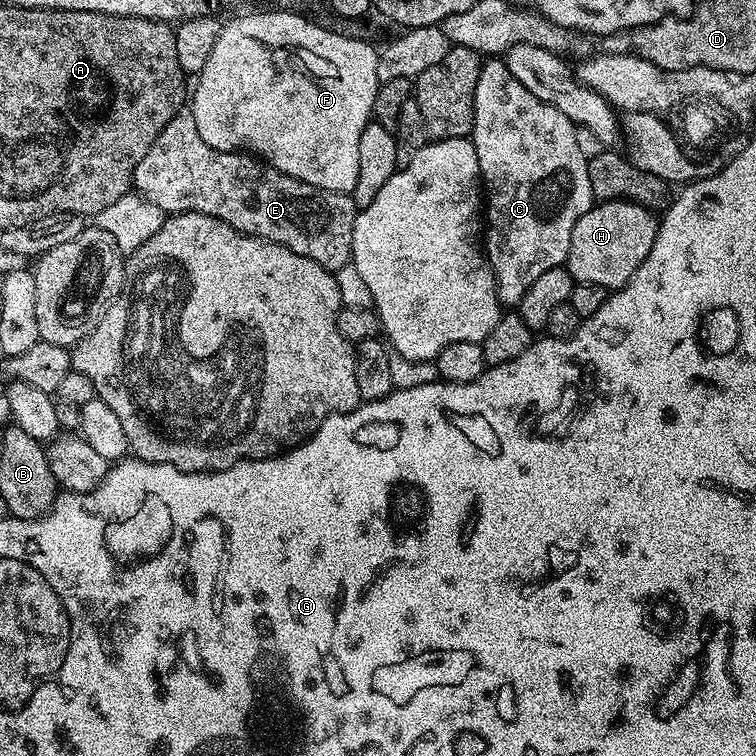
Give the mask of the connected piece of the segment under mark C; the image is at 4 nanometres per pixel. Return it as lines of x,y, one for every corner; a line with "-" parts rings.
488,58
481,63
478,86
474,90
474,126
470,139
478,154
480,178
483,181
482,188
486,193
486,227
482,232
482,247
488,257
488,265
494,270
496,293
505,309
515,309
522,302
522,294
526,294
526,290
530,290
532,283
541,274
546,274
546,270
561,267
567,261
570,250
570,234
574,234
574,226
578,226
578,218
582,218
582,214
590,211
594,203
590,174
588,173
589,157
584,156
578,146
576,129
577,125
573,124
570,118
566,118
566,114
562,114
562,110
554,110
554,106
534,98
534,94
530,94
530,90
526,90
526,86
522,86
522,82
518,82
518,78
514,78
514,74
510,74
503,59

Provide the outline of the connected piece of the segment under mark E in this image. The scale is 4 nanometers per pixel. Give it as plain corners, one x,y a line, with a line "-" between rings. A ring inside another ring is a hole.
182,110
174,118
170,118
170,122
166,122
162,134
158,134
158,138
154,138
154,146
150,146
150,150
146,150
146,158
142,158
142,162
138,162
138,170
134,170
132,182
135,191
139,193
140,196
144,197
145,200
149,200
165,214
175,214
178,212
206,214
207,216
218,218
230,226
234,226
234,230
244,232
248,236
260,236
264,240
278,242
282,246
294,250
294,254
302,254
302,258
310,258
314,262
318,262
318,266
322,266
327,272
336,274
339,273
339,268
349,267
352,259
354,226
358,213
356,202
349,193
331,192
330,190
322,190
318,186
310,186
298,178
290,178
286,174
282,174
276,168
269,168
267,164
261,162
259,159
253,158
251,155
243,152
223,152
222,150
214,150
214,146
206,146
206,142
202,142
202,134
198,130
196,121
197,119
191,111

